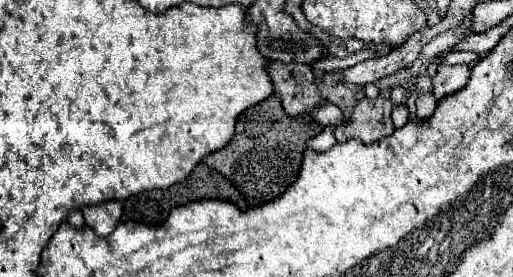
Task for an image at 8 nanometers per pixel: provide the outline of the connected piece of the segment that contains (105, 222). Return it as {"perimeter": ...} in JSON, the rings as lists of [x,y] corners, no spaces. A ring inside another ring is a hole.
{"perimeter":[[[108,201],[108,203],[96,205],[96,207],[82,209],[82,215],[84,215],[88,227],[92,227],[100,237],[108,237],[120,223],[122,203],[120,201]]]}

